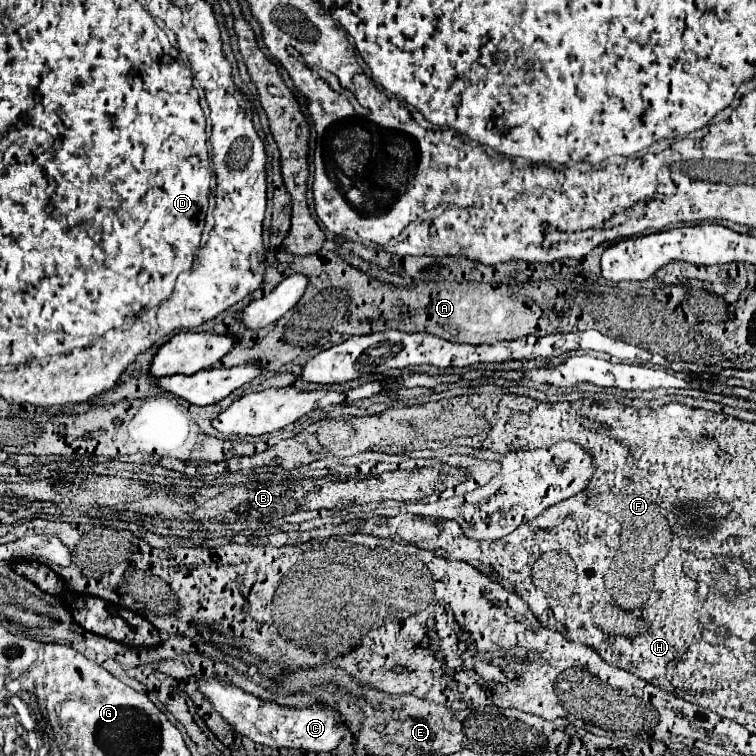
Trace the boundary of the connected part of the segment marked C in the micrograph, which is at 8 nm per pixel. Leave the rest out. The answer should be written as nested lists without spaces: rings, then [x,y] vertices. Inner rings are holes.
[[[204,680],[198,684],[198,690],[208,696],[214,708],[222,714],[222,718],[234,726],[236,732],[242,732],[256,744],[266,744],[270,748],[298,748],[310,752],[332,752],[336,750],[338,742],[346,734],[346,730],[338,724],[338,714],[332,708],[324,708],[318,702],[312,702],[304,708],[282,708],[272,702],[264,702],[240,688],[232,686],[230,682]]]

